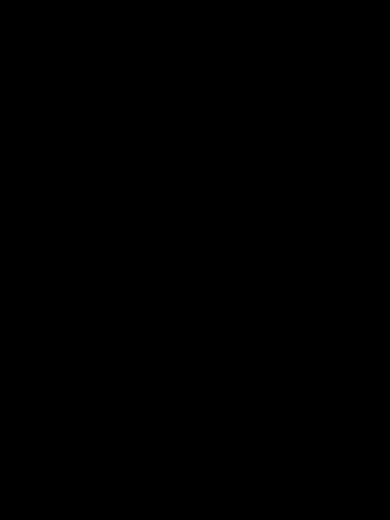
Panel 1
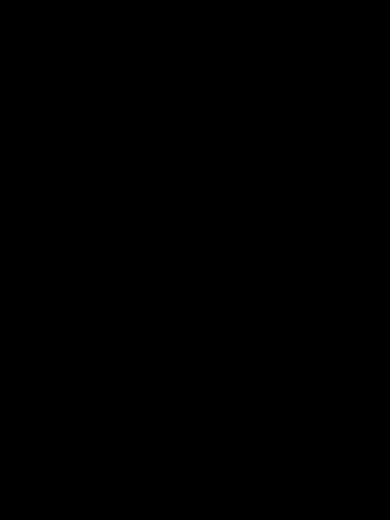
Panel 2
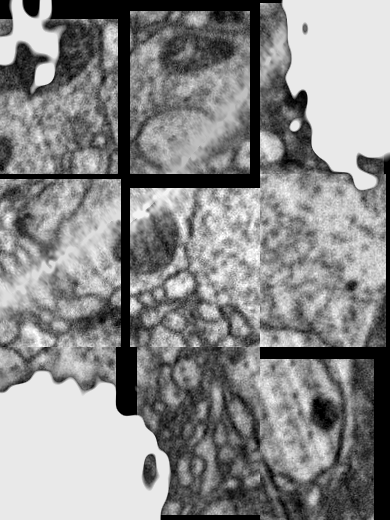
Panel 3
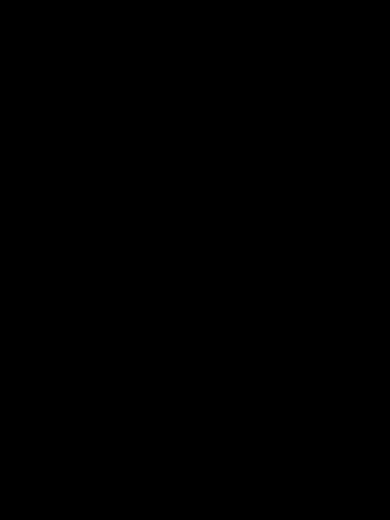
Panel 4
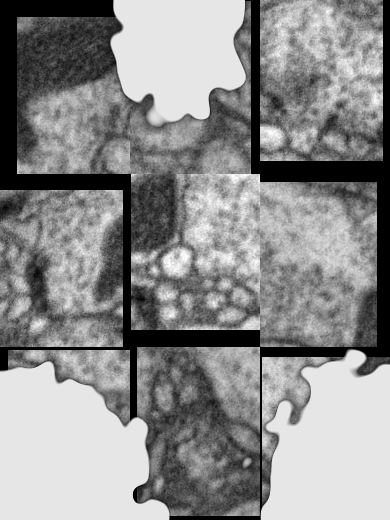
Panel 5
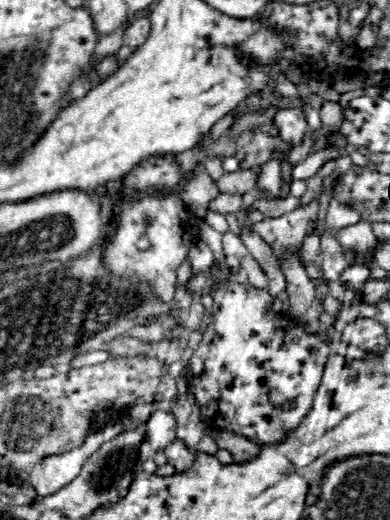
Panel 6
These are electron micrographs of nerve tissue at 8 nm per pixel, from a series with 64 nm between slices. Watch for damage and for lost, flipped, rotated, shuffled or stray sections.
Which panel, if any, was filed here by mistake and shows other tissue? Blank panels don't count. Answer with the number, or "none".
6

